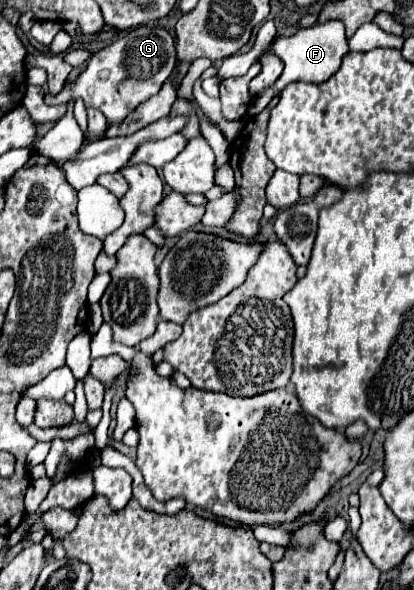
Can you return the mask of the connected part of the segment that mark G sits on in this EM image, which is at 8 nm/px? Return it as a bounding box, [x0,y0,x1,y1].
[44,26,176,124]

